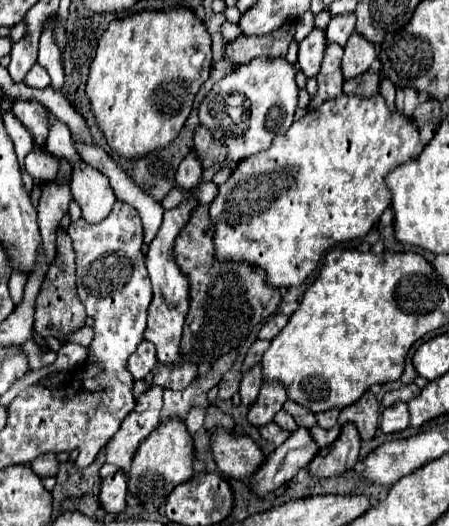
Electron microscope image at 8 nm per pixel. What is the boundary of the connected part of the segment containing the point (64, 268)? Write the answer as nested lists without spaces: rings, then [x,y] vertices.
[[[61,226],[57,228],[57,256],[51,262],[47,270],[47,278],[41,284],[39,296],[37,296],[37,306],[35,306],[35,332],[39,336],[55,336],[65,344],[65,338],[69,332],[77,330],[85,322],[85,308],[81,300],[77,298],[75,292],[75,254],[71,248],[71,238],[67,230]]]

